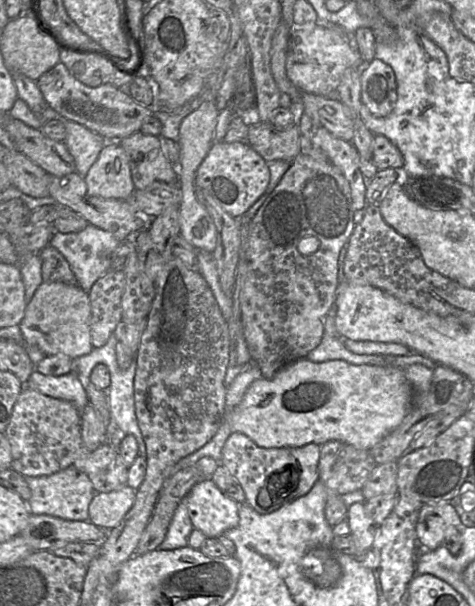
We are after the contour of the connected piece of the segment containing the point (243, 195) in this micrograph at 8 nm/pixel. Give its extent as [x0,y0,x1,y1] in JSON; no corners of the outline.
[195,142,270,217]

